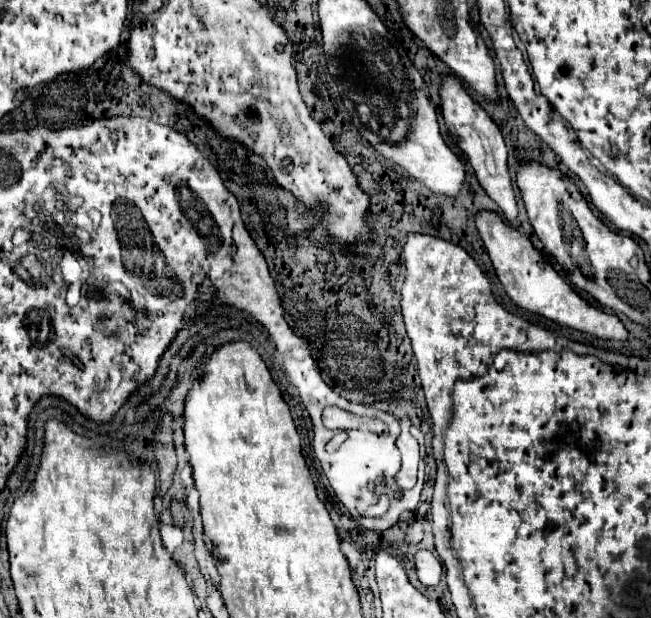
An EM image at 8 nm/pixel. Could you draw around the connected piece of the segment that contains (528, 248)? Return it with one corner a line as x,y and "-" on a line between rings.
480,210
476,214
476,228
480,232
482,244
490,254
490,260
494,264
496,276
500,280
500,284
504,286
508,298
524,308
530,310
534,314
546,316
562,326
580,330
580,332
588,332
596,338
602,340
626,340
628,338
628,330
624,328
624,324
620,322
620,318
616,314
610,312
602,312
600,308
588,304
546,260
544,256
532,246
532,242
520,234
518,230
510,228
496,212
490,210

